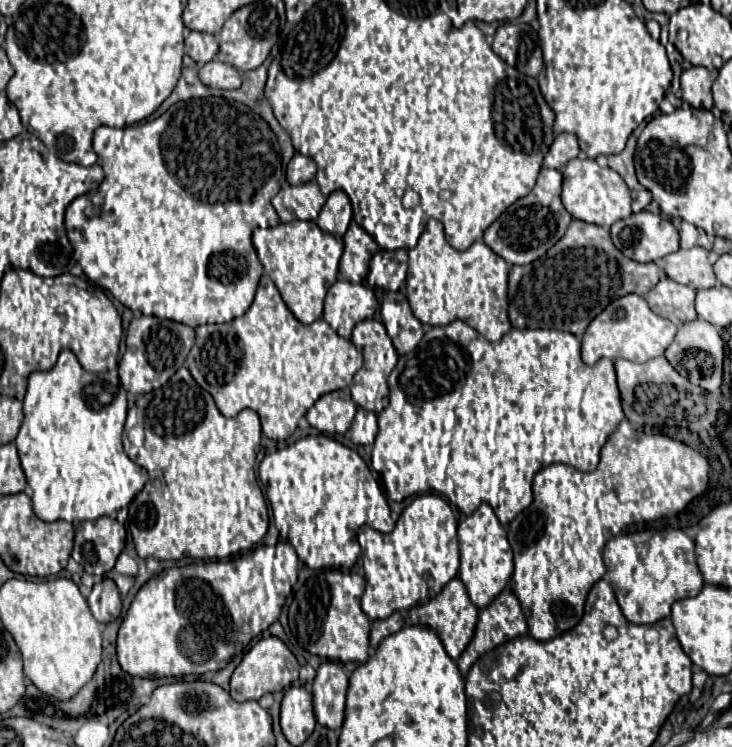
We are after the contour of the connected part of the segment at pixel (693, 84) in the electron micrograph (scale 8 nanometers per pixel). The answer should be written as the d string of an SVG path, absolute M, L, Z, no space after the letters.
M692 66L682 72L682 100L688 102L692 108L712 110L712 78L710 72L702 66Z

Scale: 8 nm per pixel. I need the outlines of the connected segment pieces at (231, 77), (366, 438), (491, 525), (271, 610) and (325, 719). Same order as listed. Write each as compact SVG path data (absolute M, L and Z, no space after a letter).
M212 60L208 64L204 64L198 72L202 84L210 86L210 88L226 88L226 90L234 90L242 84L240 72L236 68L230 68L228 64L222 64L220 60Z
M358 408L352 428L350 428L350 440L354 444L374 444L374 438L378 434L378 422L374 412L366 412L364 408Z
M482 504L474 514L466 516L458 524L458 544L460 544L458 576L466 584L470 600L478 608L486 608L506 588L506 584L514 572L512 548L508 544L506 532L500 526L494 510L488 504Z
M279 541L275 546L257 546L226 561L168 568L150 578L138 590L118 630L118 662L122 670L140 678L178 678L188 674L200 676L226 668L226 664L238 656L252 642L252 638L268 630L268 626L278 620L280 610L297 582L299 564L292 545Z
M330 660L322 662L312 686L314 714L322 726L338 730L344 724L346 690L348 676L344 674L342 666Z

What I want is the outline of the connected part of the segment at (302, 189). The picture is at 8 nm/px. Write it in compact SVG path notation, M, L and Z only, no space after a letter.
M316 182L283 187L272 198L272 206L278 212L280 222L316 220L324 202L326 196L320 192Z

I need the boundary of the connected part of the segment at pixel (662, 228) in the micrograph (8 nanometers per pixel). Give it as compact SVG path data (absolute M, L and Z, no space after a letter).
M646 210L614 222L612 242L624 256L636 262L660 262L680 248L674 224Z

